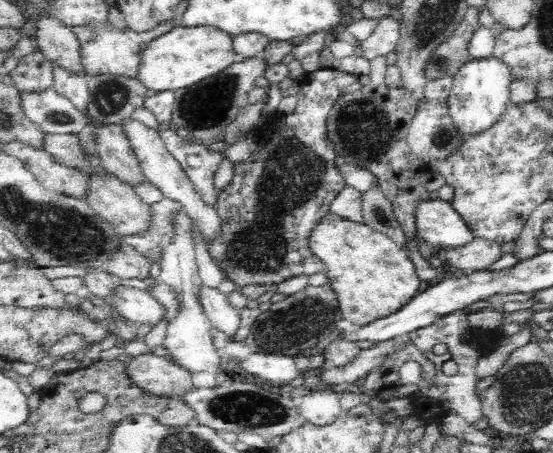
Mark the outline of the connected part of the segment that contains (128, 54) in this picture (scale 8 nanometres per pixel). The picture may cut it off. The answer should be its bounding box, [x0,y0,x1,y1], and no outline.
[79,21,172,77]

